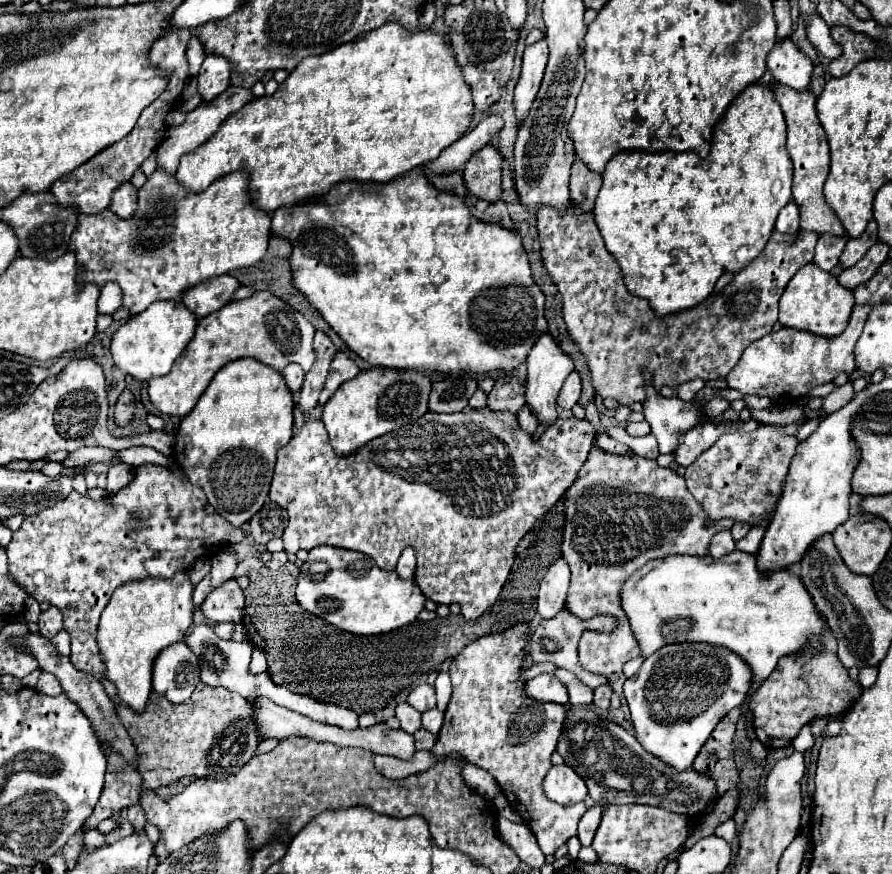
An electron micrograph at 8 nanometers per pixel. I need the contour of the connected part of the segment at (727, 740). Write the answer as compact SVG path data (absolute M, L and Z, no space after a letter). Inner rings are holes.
M736 706L734 710L730 710L718 722L718 726L714 728L710 738L698 752L698 758L694 760L694 770L710 774L716 780L720 794L728 792L740 782L734 766L734 744L732 744L732 736L740 716L742 716L742 708Z

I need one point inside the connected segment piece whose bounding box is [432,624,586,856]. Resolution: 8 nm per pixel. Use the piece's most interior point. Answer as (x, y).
(489, 719)

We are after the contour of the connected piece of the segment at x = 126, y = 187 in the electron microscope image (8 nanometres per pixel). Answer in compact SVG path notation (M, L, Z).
M124 182L118 190L114 190L110 206L108 206L114 214L118 214L120 218L130 218L136 210L136 188L132 186L132 182Z

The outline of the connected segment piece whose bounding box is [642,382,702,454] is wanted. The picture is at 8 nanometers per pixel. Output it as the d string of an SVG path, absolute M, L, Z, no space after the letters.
M654 382L648 384L646 388L646 402L642 402L644 410L644 420L650 424L652 428L652 434L656 436L658 440L658 446L660 446L660 454L670 454L676 450L678 446L678 438L680 434L684 434L686 430L694 428L698 422L702 422L702 412L700 412L700 406L696 402L684 402L680 398L666 398L662 396L656 388L654 388Z

